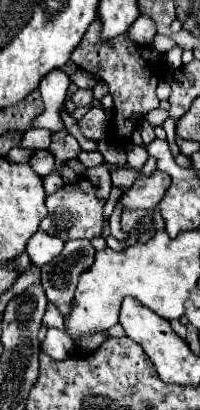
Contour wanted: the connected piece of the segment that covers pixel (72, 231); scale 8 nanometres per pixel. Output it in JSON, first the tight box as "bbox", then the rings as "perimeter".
{"bbox":[40,178,104,242],"perimeter":[[[82,178],[80,182],[74,182],[74,184],[64,184],[60,188],[60,192],[46,196],[44,204],[48,208],[48,216],[40,222],[40,230],[54,234],[54,236],[60,236],[64,242],[74,240],[74,238],[92,240],[96,236],[100,236],[104,202],[96,198],[94,186],[86,178]]]}

